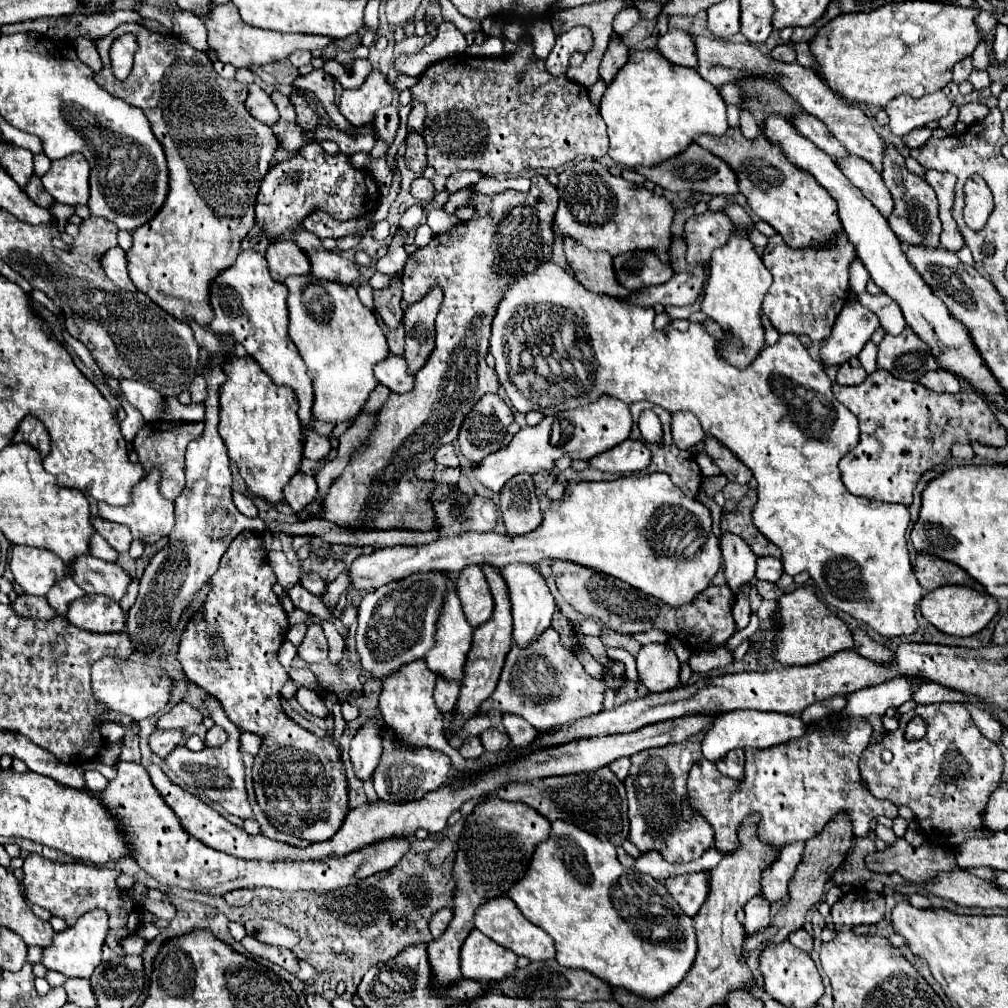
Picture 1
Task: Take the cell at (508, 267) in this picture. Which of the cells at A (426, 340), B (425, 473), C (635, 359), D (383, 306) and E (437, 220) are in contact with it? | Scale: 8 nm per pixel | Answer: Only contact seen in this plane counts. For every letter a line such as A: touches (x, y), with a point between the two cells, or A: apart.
A: touches (434, 320)
B: touches (417, 476)
C: touches (504, 295)
D: touches (401, 286)
E: touches (448, 230)

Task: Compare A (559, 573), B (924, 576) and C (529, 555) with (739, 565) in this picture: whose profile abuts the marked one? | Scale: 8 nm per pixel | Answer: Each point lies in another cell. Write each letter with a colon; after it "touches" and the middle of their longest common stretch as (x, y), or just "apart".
A: touches (731, 589)
B: apart
C: touches (721, 553)

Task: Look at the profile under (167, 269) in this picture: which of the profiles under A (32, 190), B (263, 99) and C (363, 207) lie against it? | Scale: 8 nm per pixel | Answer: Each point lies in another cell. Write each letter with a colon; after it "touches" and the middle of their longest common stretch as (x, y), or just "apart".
A: apart
B: touches (250, 113)
C: touches (257, 194)

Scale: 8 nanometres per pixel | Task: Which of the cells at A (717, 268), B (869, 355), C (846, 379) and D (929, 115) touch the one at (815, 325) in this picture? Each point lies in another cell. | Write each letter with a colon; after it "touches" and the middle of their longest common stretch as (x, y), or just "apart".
A: touches (771, 282)
B: apart
C: apart
D: apart

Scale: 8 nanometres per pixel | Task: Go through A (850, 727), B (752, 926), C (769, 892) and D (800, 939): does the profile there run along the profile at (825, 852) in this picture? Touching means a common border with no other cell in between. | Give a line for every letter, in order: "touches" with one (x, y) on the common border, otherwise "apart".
A: touches (831, 818)
B: touches (761, 930)
C: touches (789, 882)
D: touches (793, 932)

